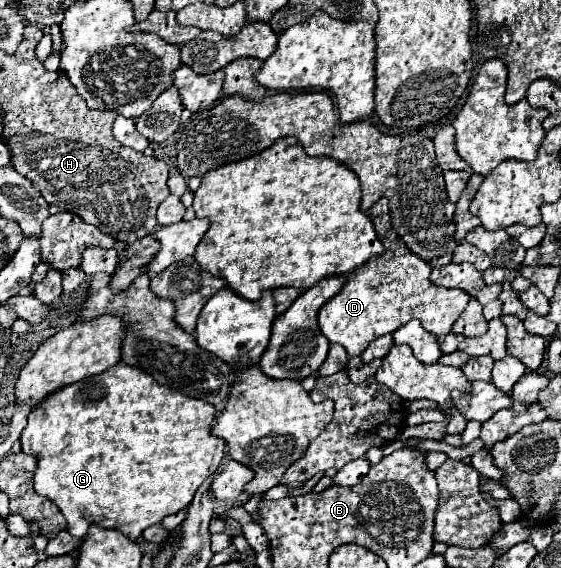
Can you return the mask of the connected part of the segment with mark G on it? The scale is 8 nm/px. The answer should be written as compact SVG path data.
M118 362L116 366L104 370L102 374L96 374L96 376L90 376L90 378L84 378L80 382L74 382L70 386L64 386L52 394L48 394L38 406L32 408L32 412L28 414L28 424L26 428L22 430L22 436L20 436L20 444L22 444L22 452L24 454L30 454L30 456L36 456L38 458L38 468L36 468L36 474L34 474L34 490L46 498L50 498L58 508L60 512L64 514L66 518L66 524L68 524L68 532L76 538L82 538L84 532L88 530L88 524L96 522L100 524L102 528L116 528L120 530L124 536L128 536L130 540L136 540L140 536L140 532L156 522L160 522L164 516L168 514L174 514L174 512L180 512L184 510L192 498L194 498L194 492L198 490L198 486L204 482L206 476L210 476L222 456L224 456L224 450L226 450L226 442L222 438L216 438L210 434L210 426L212 426L212 420L214 420L214 406L204 402L204 400L198 400L198 398L190 398L190 396L184 396L182 392L176 392L176 390L170 390L166 386L160 386L150 374L142 372L140 368L134 368L134 366L128 366L128 364L122 364Z

